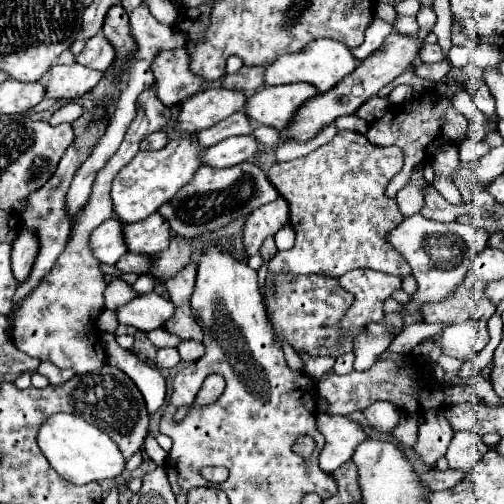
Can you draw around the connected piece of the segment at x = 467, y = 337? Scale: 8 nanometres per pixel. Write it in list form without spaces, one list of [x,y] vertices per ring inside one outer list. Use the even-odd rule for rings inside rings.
[[[465,320],[445,328],[439,348],[443,354],[455,356],[459,360],[469,360],[473,354],[481,352],[489,342],[487,322],[485,320]]]

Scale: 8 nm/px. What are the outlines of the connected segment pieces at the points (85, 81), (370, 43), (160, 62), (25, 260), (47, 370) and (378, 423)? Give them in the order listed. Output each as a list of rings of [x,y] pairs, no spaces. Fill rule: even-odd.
[[[77,62],[69,66],[55,64],[45,78],[45,94],[47,98],[55,100],[77,100],[83,94],[91,92],[101,80],[101,76],[101,72],[89,70]]]
[[[373,12],[371,22],[369,22],[369,26],[367,26],[367,30],[365,30],[365,42],[363,42],[361,46],[357,46],[357,48],[351,50],[353,56],[355,56],[357,60],[365,60],[369,54],[373,54],[373,52],[383,44],[385,36],[389,36],[391,32],[393,32],[393,26],[391,26],[389,22],[385,22],[385,20],[381,20],[381,18]]]
[[[173,48],[161,52],[151,70],[155,74],[155,86],[157,86],[157,98],[165,106],[181,104],[183,100],[191,98],[195,92],[203,88],[201,76],[195,76],[189,68],[189,52],[187,48]]]
[[[23,228],[15,238],[11,252],[11,270],[19,284],[23,284],[25,278],[29,278],[29,270],[33,266],[35,256],[37,256],[37,236],[31,230]]]
[[[43,362],[43,364],[37,368],[37,372],[45,374],[53,386],[55,386],[55,384],[63,384],[63,382],[71,380],[71,378],[77,374],[75,370],[61,370],[61,368],[57,368],[57,366],[49,364],[49,362]]]
[[[375,402],[363,414],[373,430],[379,430],[385,434],[393,432],[393,428],[399,424],[399,418],[401,418],[399,410],[389,402]]]

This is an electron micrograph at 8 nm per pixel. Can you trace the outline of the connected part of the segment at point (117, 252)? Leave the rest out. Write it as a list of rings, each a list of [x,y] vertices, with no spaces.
[[[109,218],[99,224],[89,236],[89,248],[101,264],[113,266],[121,254],[127,252],[125,240],[121,238],[121,222],[117,222],[117,218]]]

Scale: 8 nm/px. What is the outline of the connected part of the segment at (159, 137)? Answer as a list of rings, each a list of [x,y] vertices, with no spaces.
[[[153,132],[151,136],[147,136],[147,138],[141,142],[140,150],[161,150],[165,144],[167,144],[165,132]]]

